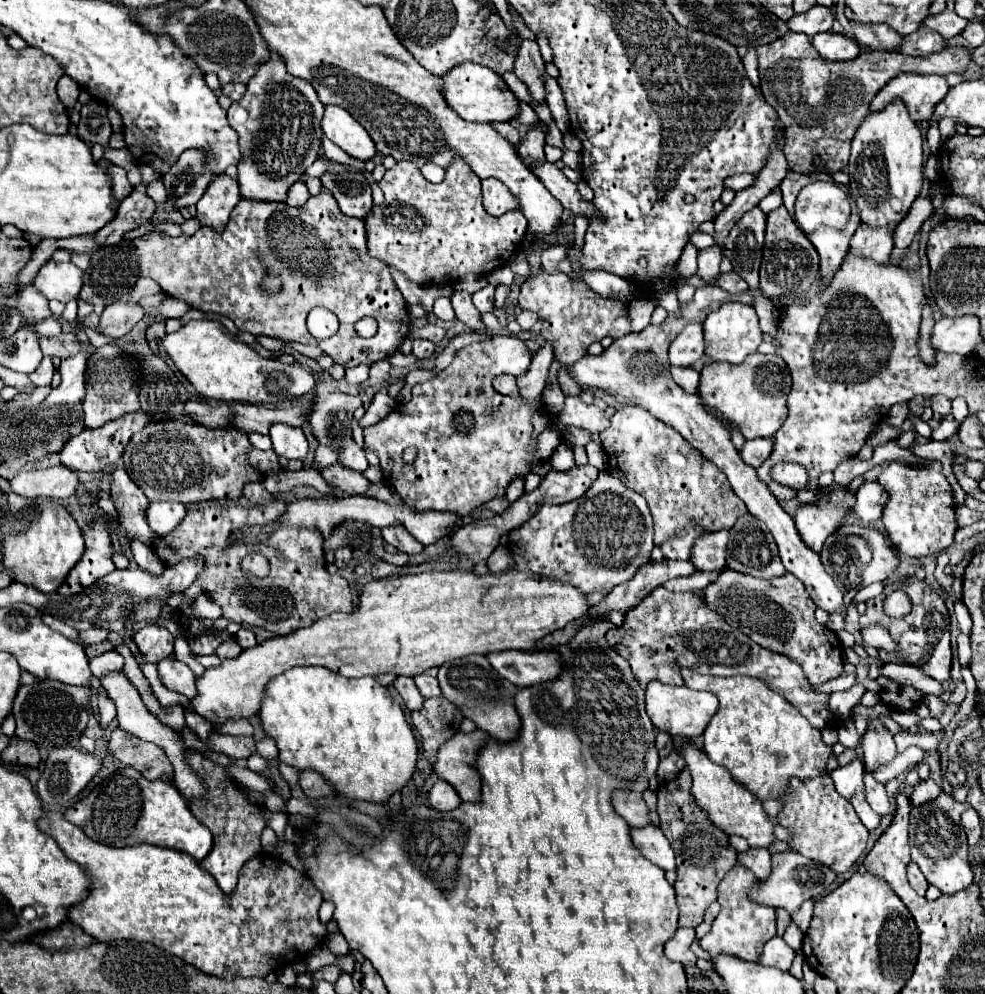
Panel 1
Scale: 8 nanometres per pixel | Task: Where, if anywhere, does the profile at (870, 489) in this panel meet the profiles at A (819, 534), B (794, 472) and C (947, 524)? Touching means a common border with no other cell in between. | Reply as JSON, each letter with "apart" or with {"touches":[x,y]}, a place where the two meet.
{"A":{"touches":[854,502]},"B":"apart","C":{"touches":[887,500]}}

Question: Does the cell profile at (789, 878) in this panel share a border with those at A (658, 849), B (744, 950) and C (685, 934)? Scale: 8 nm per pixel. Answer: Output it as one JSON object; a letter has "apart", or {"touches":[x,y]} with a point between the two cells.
{"A":"apart","B":{"touches":[754,901]},"C":"apart"}

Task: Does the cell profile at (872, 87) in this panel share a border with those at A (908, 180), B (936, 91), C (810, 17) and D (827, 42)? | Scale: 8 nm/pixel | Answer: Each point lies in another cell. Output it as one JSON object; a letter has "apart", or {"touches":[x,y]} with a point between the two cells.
{"A":{"touches":[853,138]},"B":{"touches":[898,75]},"C":{"touches":[800,32]},"D":{"touches":[831,60]}}

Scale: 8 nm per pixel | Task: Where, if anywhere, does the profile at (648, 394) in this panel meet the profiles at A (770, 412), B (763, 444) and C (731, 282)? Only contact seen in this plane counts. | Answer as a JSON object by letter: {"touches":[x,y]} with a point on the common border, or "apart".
{"A":{"touches":[700,398]},"B":{"touches":[745,462]},"C":{"touches":[730,291]}}

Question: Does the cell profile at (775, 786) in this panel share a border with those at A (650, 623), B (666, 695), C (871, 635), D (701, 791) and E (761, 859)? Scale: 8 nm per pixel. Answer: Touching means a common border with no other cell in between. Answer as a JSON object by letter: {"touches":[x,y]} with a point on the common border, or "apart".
{"A":{"touches":[764,684]},"B":{"touches":[713,695]},"C":"apart","D":{"touches":[731,776]},"E":"apart"}

